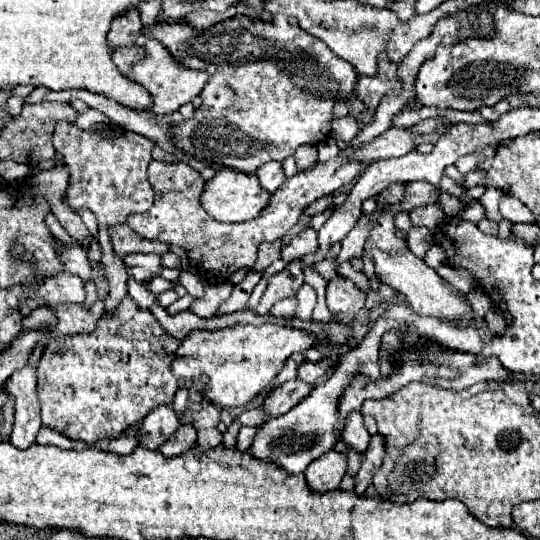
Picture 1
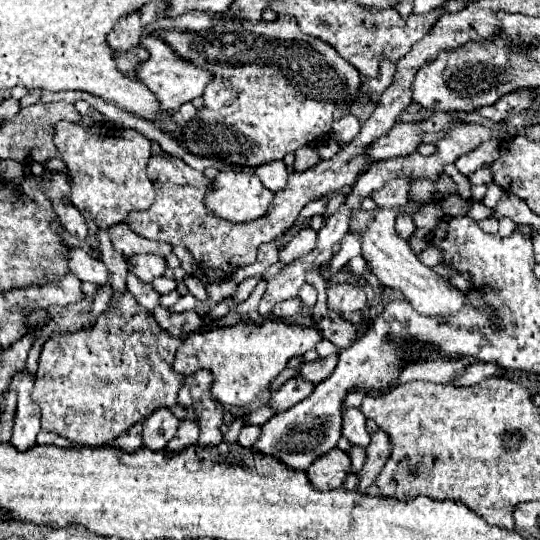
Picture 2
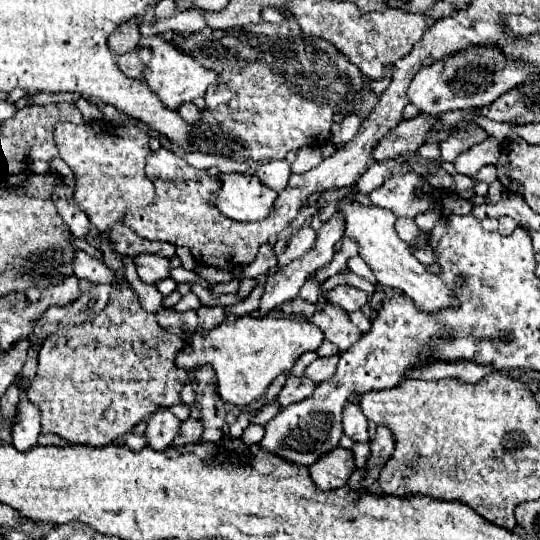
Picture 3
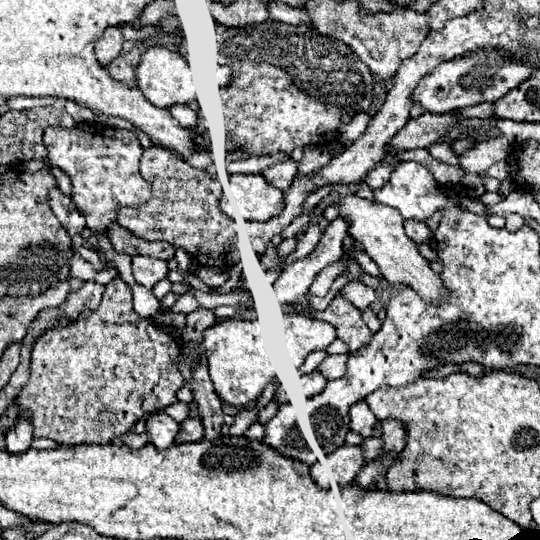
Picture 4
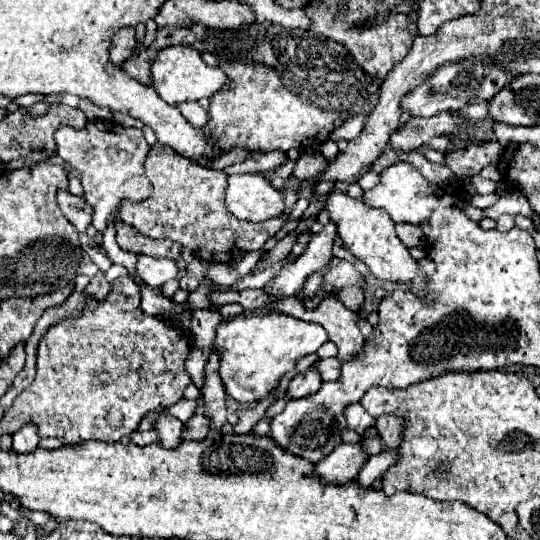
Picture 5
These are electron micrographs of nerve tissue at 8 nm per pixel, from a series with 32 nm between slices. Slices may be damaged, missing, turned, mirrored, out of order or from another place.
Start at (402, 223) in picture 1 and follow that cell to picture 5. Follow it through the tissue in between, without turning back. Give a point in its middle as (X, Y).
(412, 236)

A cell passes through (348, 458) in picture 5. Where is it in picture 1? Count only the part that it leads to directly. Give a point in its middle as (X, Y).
(325, 475)

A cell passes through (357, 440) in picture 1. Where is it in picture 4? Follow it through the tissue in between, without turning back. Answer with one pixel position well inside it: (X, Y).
(362, 419)

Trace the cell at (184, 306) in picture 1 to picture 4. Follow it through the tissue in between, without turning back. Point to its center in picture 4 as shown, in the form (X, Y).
(187, 304)

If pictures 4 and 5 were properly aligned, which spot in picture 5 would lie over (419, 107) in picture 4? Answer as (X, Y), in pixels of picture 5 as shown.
(411, 109)

